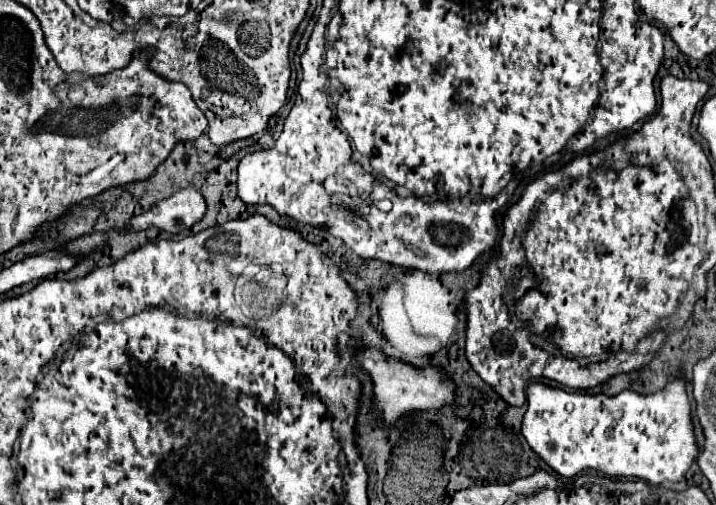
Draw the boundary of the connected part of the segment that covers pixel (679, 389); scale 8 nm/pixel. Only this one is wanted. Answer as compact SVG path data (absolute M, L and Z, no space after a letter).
M684 379L670 381L654 395L622 391L620 395L586 395L564 389L554 389L544 383L532 383L526 389L528 411L522 421L522 435L532 451L546 461L558 475L572 477L582 469L596 469L610 477L638 477L652 485L664 481L680 481L696 459L698 447L690 421L690 403L684 391Z

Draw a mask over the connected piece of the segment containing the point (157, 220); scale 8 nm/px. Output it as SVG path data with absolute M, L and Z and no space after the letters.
M186 187L156 203L146 213L134 215L128 225L124 225L124 231L146 231L150 227L158 227L166 233L178 235L184 229L192 229L198 221L202 221L204 213L204 195L194 187Z

